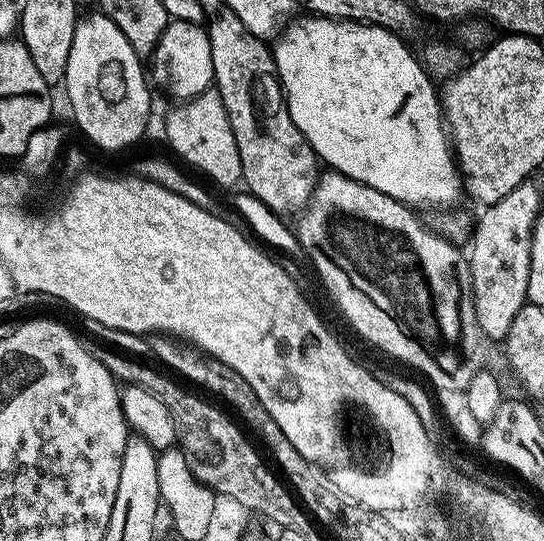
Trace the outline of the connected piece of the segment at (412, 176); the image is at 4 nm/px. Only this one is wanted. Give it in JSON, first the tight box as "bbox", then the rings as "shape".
{"bbox":[273,16,464,208],"shape":[[[321,16],[295,17],[273,43],[286,107],[315,155],[331,171],[376,188],[411,208],[454,208],[464,198],[462,175],[442,117],[439,91],[425,65],[393,30]]]}

